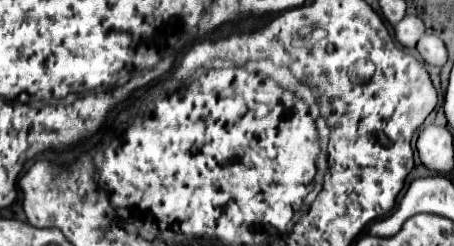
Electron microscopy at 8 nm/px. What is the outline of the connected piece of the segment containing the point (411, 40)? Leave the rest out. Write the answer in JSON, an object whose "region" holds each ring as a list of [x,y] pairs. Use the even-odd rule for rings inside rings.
{"region":[[[406,16],[402,22],[396,24],[396,38],[408,50],[416,48],[422,34],[424,34],[424,22],[418,16]]]}

